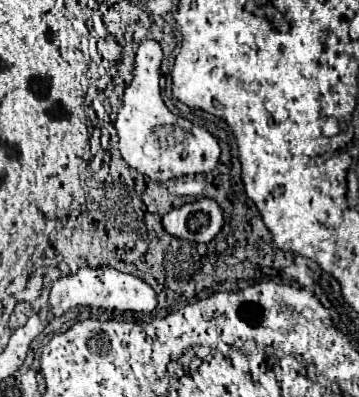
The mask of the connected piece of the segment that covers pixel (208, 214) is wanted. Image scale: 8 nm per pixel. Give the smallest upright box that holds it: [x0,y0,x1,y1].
[162,198,224,244]

